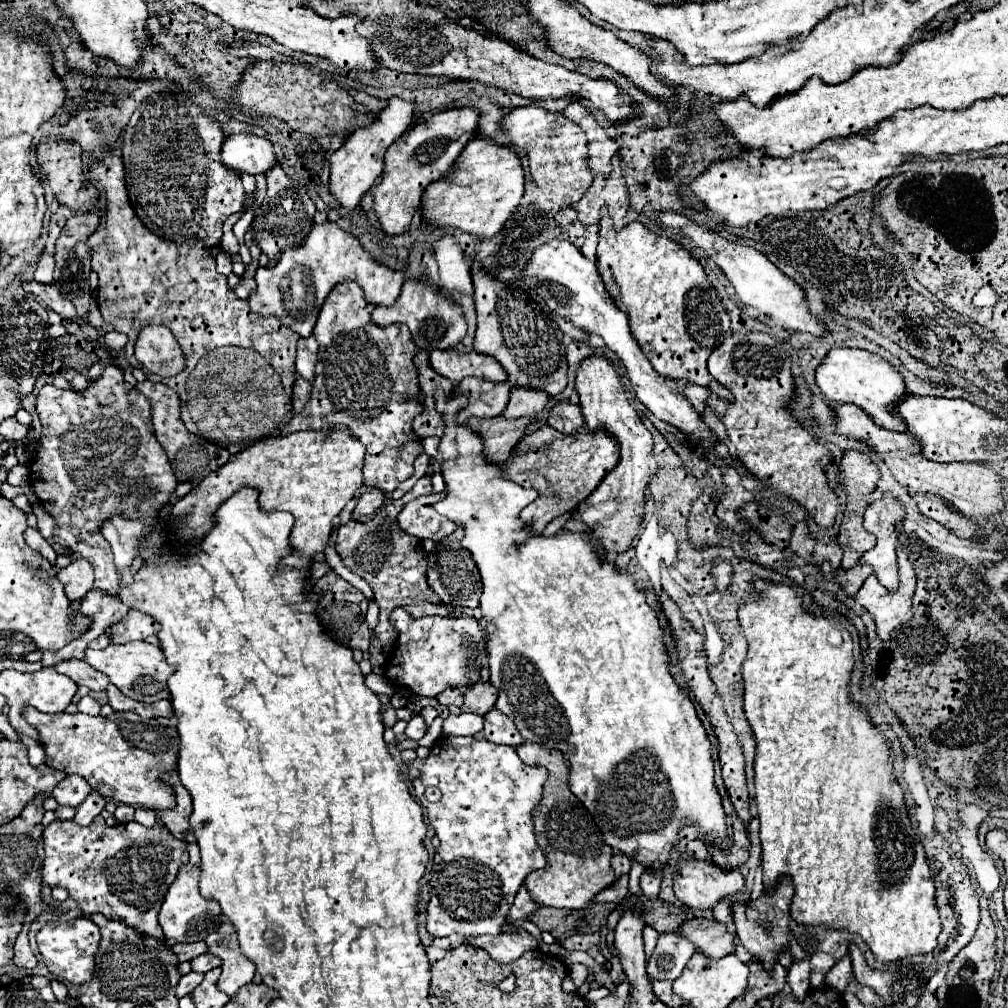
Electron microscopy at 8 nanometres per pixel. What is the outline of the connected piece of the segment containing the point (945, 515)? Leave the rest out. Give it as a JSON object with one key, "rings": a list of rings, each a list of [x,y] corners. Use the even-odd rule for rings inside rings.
{"rings":[[[844,404],[834,409],[838,420],[838,432],[862,440],[864,444],[876,448],[884,464],[890,468],[894,478],[910,492],[920,510],[938,520],[944,528],[952,530],[958,538],[982,540],[984,530],[988,530],[988,518],[1000,514],[1004,508],[1002,498],[1002,476],[978,462],[950,462],[938,464],[930,460],[918,460],[920,442],[912,434],[890,432],[874,424],[867,414],[853,404]],[[918,454],[918,456],[916,456]]]}

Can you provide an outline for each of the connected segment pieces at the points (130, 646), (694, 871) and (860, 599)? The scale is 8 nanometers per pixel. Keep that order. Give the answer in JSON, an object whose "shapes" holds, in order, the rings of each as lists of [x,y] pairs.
{"shapes":[[[[128,642],[128,644],[110,644],[104,650],[88,650],[88,664],[106,674],[110,682],[132,700],[146,704],[154,704],[158,700],[170,700],[168,678],[174,672],[174,668],[166,664],[164,652],[156,644]]],[[[690,854],[678,858],[678,872],[674,876],[674,892],[678,900],[692,908],[712,908],[720,898],[732,898],[744,886],[744,876],[738,868],[724,870],[710,860],[696,860]]],[[[900,546],[904,550],[898,550],[900,552],[900,586],[896,592],[888,592],[878,580],[874,574],[870,574],[864,582],[864,586],[858,590],[858,594],[854,596],[858,604],[862,604],[870,614],[872,618],[876,620],[876,628],[878,628],[878,636],[884,638],[884,640],[890,640],[890,632],[894,628],[898,628],[900,624],[908,622],[912,618],[912,596],[914,596],[914,590],[916,590],[916,572],[914,572],[914,564],[908,556],[908,546]]]]}

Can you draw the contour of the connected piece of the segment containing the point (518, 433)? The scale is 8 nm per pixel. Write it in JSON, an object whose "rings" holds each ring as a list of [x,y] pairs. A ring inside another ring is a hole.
{"rings":[[[496,416],[488,420],[478,420],[478,418],[468,420],[468,426],[482,436],[486,456],[494,464],[506,464],[512,458],[516,446],[526,436],[530,424],[532,418]]]}

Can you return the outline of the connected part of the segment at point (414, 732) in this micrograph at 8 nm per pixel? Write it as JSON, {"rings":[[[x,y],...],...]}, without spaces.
{"rings":[[[414,712],[412,718],[410,718],[410,722],[408,722],[408,726],[406,726],[406,736],[412,738],[412,740],[420,740],[426,734],[426,730],[428,730],[428,726],[426,726],[422,714]]]}

